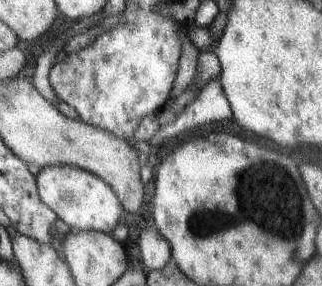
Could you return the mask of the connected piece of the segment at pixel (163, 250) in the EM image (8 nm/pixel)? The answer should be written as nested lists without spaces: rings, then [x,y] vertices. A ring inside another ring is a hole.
[[[143,229],[138,241],[143,263],[150,270],[164,270],[175,261],[172,243],[160,232],[153,229]]]

